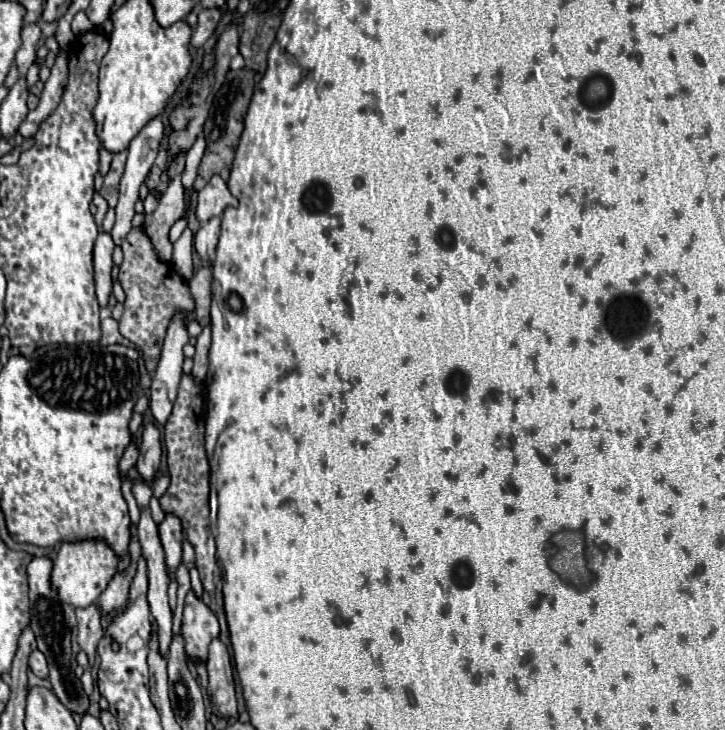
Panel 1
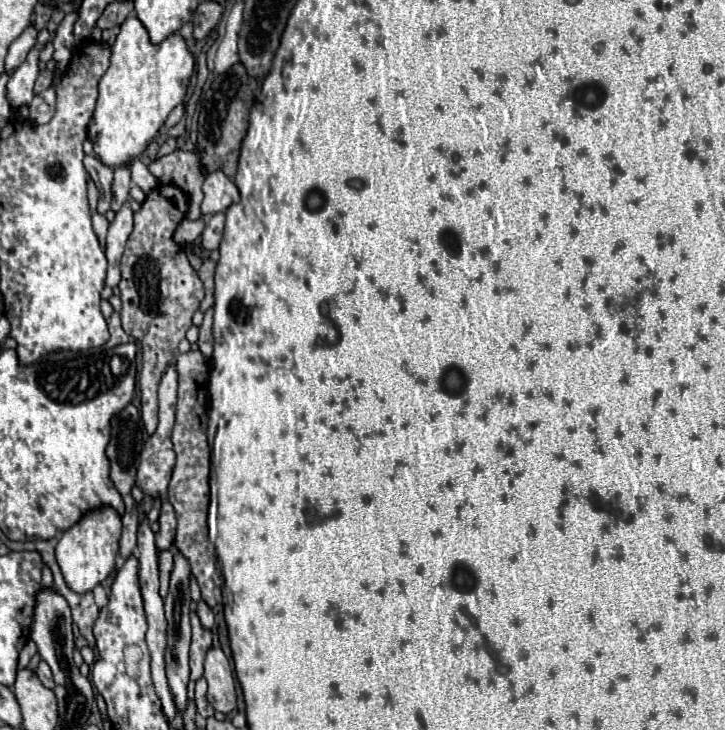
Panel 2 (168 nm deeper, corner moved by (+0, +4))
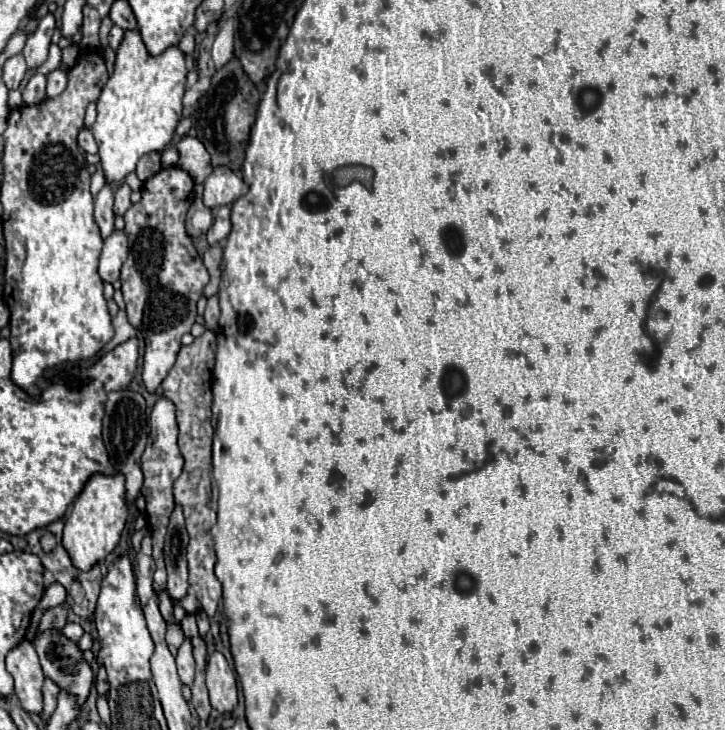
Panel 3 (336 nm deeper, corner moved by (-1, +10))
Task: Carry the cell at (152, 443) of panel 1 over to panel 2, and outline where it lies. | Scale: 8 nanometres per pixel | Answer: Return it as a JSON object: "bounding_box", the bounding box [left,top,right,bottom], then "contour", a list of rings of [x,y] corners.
{"bounding_box":[119,184,205,434],"contour":[[[173,184],[157,186],[145,198],[141,210],[135,212],[135,228],[127,240],[123,260],[121,260],[121,272],[123,272],[123,278],[119,282],[121,302],[123,302],[121,324],[123,324],[123,330],[129,336],[137,338],[143,346],[143,370],[141,370],[139,386],[141,386],[141,418],[143,418],[147,434],[155,434],[155,430],[157,430],[157,386],[159,386],[159,380],[161,380],[167,364],[173,360],[173,352],[175,352],[179,340],[185,338],[185,332],[191,328],[191,316],[195,314],[195,310],[199,308],[199,302],[205,296],[203,284],[201,284],[197,272],[191,268],[181,246],[177,246],[173,242],[173,232],[175,232],[177,224],[185,218],[187,208],[189,208],[189,198],[181,188],[177,188]]]}

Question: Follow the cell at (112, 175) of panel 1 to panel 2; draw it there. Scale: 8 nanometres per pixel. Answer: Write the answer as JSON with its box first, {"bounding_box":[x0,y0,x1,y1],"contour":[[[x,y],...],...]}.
{"bounding_box":[111,164,131,212],"contour":[[[123,164],[123,166],[115,166],[113,168],[113,200],[111,200],[111,210],[113,212],[119,212],[121,204],[129,198],[129,188],[131,188],[131,174],[129,174],[129,164]]]}

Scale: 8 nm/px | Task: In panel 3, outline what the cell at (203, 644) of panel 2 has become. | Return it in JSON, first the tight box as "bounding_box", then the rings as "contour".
{"bounding_box":[176,640,194,686],"contour":[[[186,640],[178,648],[176,666],[178,666],[178,676],[180,676],[182,684],[192,686],[192,682],[194,682],[194,656],[192,656],[192,644],[190,644],[190,640]]]}

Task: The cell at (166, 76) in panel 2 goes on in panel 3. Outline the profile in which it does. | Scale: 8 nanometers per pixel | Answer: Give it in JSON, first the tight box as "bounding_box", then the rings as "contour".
{"bounding_box":[92,32,186,188],"contour":[[[126,32],[118,52],[116,52],[116,66],[114,74],[106,82],[100,98],[98,98],[98,116],[92,126],[94,138],[98,142],[98,156],[104,168],[106,184],[112,188],[118,188],[124,184],[124,178],[136,170],[138,160],[144,154],[150,152],[162,152],[174,138],[174,130],[182,118],[182,96],[186,92],[186,56],[180,52],[180,48],[172,46],[160,56],[150,56],[142,36],[138,32]]]}

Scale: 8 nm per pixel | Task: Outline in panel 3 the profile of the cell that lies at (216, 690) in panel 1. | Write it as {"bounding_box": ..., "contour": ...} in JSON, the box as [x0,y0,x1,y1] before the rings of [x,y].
{"bounding_box":[206,652,238,714],"contour":[[[214,652],[208,658],[206,666],[206,688],[210,692],[210,704],[220,714],[230,714],[238,704],[238,688],[232,668],[220,652]]]}

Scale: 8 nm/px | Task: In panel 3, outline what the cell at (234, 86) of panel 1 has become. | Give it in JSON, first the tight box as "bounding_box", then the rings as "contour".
{"bounding_box":[196,58,260,172],"contour":[[[234,58],[212,76],[210,90],[200,98],[196,110],[196,132],[198,140],[206,146],[212,166],[228,166],[234,172],[242,170],[244,152],[250,140],[250,128],[256,120],[260,94],[256,86],[246,78],[240,62]]]}

